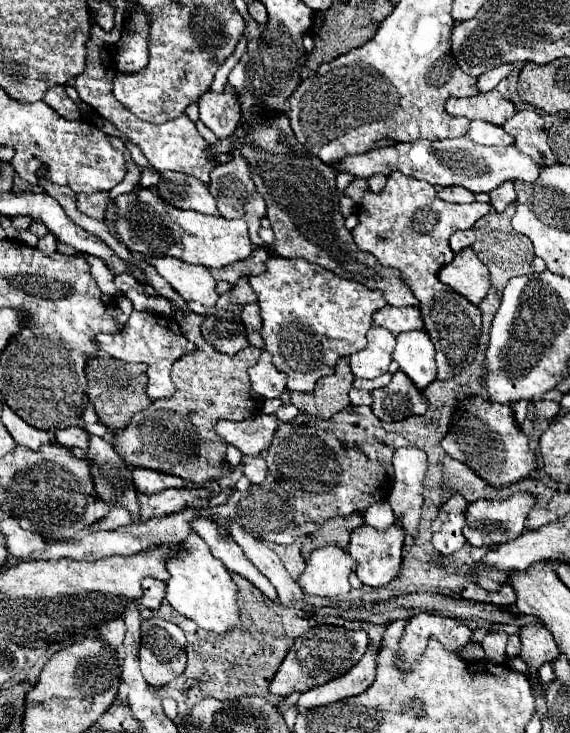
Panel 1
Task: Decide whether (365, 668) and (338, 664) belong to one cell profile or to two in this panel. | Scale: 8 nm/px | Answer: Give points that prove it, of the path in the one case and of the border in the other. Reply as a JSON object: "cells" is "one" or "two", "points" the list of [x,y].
{"cells":"two","points":[[302,693],[307,692],[311,688],[322,686],[349,672],[365,655],[370,645]]}

